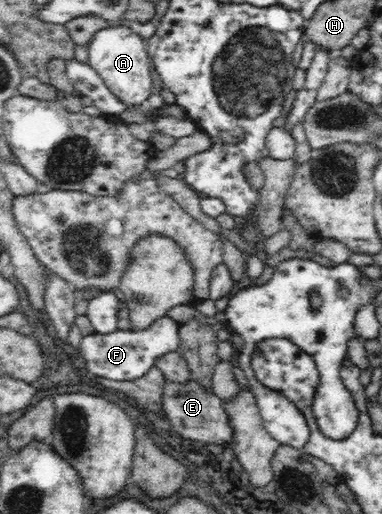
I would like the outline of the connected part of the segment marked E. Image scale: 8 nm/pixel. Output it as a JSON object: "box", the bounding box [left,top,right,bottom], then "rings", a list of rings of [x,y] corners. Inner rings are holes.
{"box":[162,379,233,444],"rings":[[[193,379],[181,383],[166,380],[162,394],[162,409],[171,422],[173,431],[180,436],[212,444],[231,444],[233,428],[223,408],[223,400],[214,395],[213,390],[203,388],[199,382]]]}

